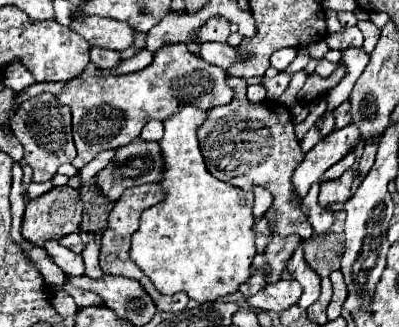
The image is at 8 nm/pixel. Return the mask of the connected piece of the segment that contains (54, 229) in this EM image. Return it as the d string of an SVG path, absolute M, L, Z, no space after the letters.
M70 185L66 187L54 187L46 195L30 201L24 211L24 221L22 221L22 237L30 241L32 245L44 247L46 241L50 239L62 239L68 233L76 233L82 223L82 201L80 193L72 189Z

